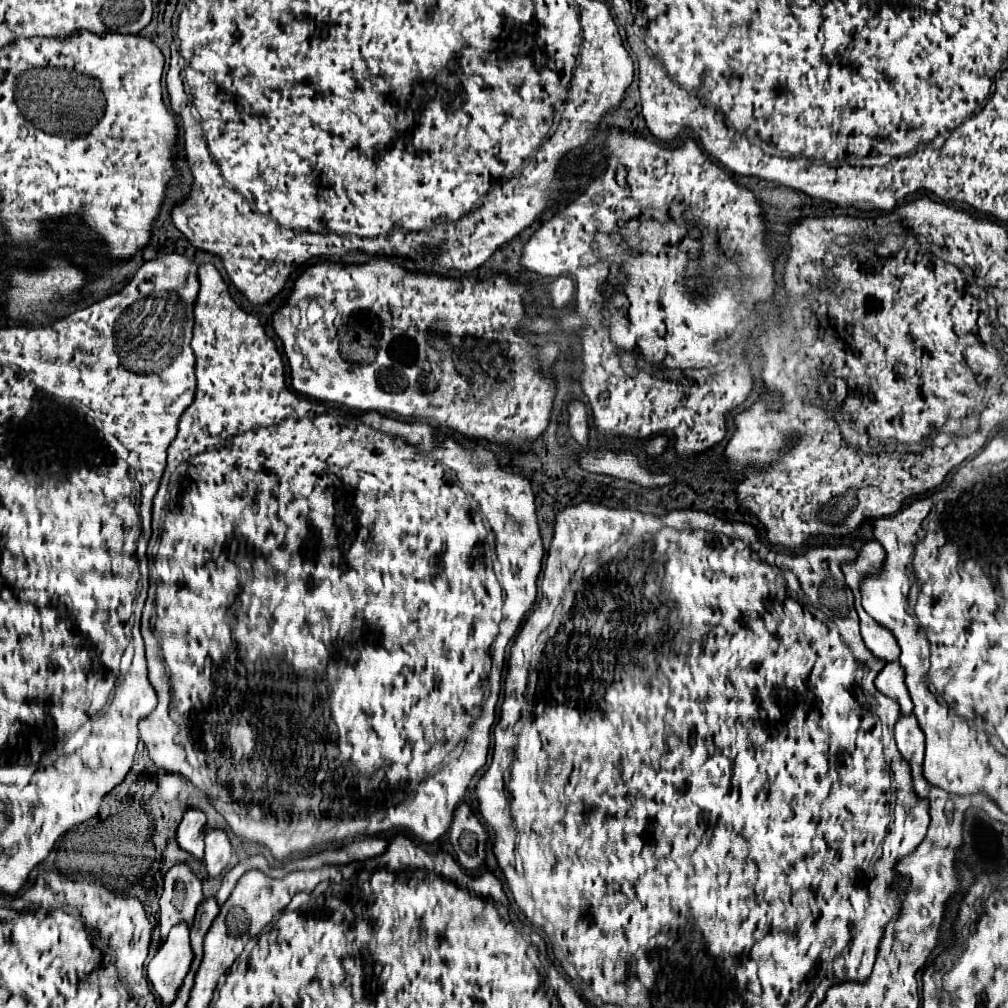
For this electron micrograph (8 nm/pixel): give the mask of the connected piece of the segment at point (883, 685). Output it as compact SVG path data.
M889 662L885 664L885 668L881 670L881 674L877 676L875 680L877 688L893 698L899 706L901 706L901 714L911 714L913 710L913 704L909 700L909 694L907 694L907 688L905 688L905 682L903 682L903 668L899 662Z

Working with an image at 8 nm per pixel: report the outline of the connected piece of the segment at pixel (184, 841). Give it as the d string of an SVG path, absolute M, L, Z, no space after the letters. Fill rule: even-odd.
M187 808L179 830L177 830L177 840L179 846L187 852L191 852L195 858L203 858L203 838L207 832L207 816L199 808Z

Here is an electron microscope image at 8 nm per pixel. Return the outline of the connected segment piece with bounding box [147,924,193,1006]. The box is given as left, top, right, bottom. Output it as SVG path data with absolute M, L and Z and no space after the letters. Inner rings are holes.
M177 924L147 966L147 976L153 990L163 998L163 1004L169 1006L175 1000L177 988L189 972L191 962L193 950L189 944L189 924Z

